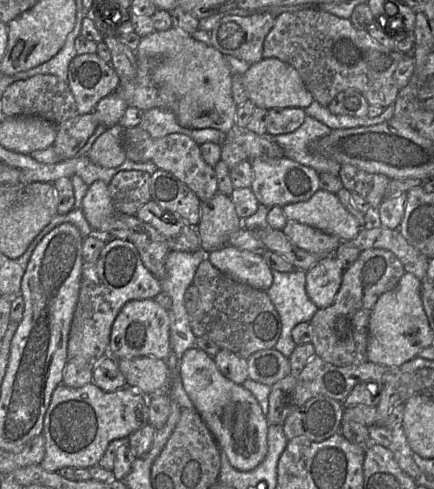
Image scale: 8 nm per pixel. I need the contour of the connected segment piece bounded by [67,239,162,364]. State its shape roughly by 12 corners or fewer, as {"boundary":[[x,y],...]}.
{"boundary":[[108,239],[82,265],[68,359],[106,355],[129,301],[160,281],[134,244]]}

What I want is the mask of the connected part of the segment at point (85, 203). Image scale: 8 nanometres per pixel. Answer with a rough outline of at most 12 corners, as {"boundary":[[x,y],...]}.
{"boundary":[[108,184],[89,185],[81,210],[92,232],[117,214]]}

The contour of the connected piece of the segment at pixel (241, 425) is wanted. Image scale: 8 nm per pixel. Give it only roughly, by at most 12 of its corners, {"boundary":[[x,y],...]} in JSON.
{"boundary":[[196,347],[185,391],[230,464],[256,468],[269,423],[254,395]]}

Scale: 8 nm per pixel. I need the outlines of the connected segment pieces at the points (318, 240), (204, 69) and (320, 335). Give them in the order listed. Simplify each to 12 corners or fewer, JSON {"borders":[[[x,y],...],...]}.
{"borders":[[[295,221],[282,232],[294,245],[315,254],[333,255],[342,242]],[[174,27],[141,38],[160,56],[162,107],[185,128],[235,125],[220,51]],[[361,251],[309,321],[315,355],[367,362],[371,311],[405,273]]]}

